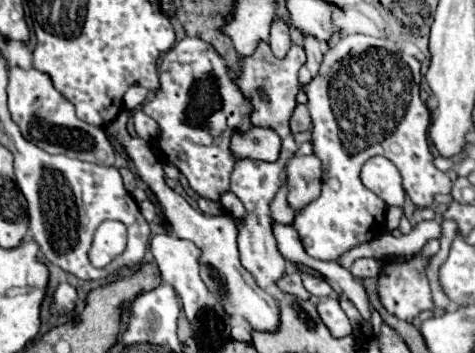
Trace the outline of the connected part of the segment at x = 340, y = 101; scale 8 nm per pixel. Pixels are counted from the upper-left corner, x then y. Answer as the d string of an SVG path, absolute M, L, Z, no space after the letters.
M345 35L329 47L323 55L323 63L319 67L317 77L313 77L307 85L301 85L301 91L307 95L307 109L313 119L313 153L323 163L323 187L321 195L309 203L301 213L295 215L293 227L299 233L299 239L313 259L333 261L347 249L367 243L379 237L385 231L385 203L375 193L371 193L359 179L359 171L363 163L373 155L387 157L403 177L403 189L415 207L431 207L433 195L449 193L451 179L447 173L439 171L433 165L433 153L429 143L429 123L431 111L427 103L419 95L419 69L421 63L415 57L409 57L401 51L389 47L391 43L377 37L367 35Z

